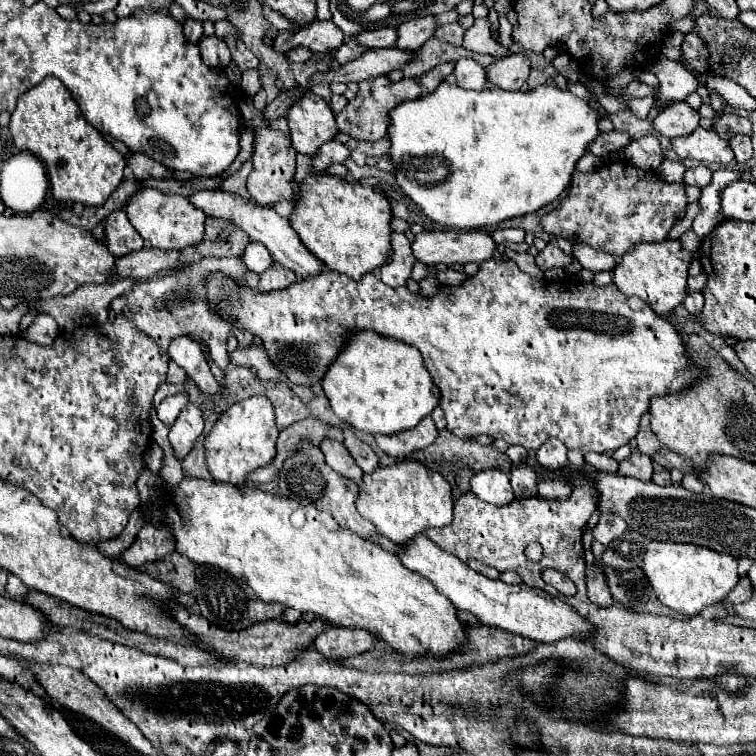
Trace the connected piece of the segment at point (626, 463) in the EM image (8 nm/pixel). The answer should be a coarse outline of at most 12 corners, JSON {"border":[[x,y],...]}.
{"border":[[633,451],[619,463],[619,475],[651,481],[649,455]]}

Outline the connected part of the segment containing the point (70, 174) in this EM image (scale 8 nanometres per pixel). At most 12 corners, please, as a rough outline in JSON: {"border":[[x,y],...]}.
{"border":[[45,77],[17,101],[17,149],[47,167],[57,201],[103,205],[125,157],[67,87]]}

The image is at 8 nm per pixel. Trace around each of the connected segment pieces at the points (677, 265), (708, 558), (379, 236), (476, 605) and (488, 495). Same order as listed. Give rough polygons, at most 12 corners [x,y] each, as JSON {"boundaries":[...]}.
{"boundaries":[[[673,239],[637,243],[613,283],[667,315],[687,295],[693,255]],[[649,541],[641,569],[687,617],[739,581],[735,557]],[[331,173],[299,185],[303,245],[351,279],[391,257],[391,207]],[[425,533],[407,569],[483,625],[553,643],[593,629],[565,601],[473,571]],[[487,469],[471,477],[469,491],[485,503],[515,499],[509,475]]]}

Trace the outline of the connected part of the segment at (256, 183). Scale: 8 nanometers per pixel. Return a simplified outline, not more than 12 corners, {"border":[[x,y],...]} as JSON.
{"border":[[257,127],[247,191],[259,205],[293,199],[291,139]]}

